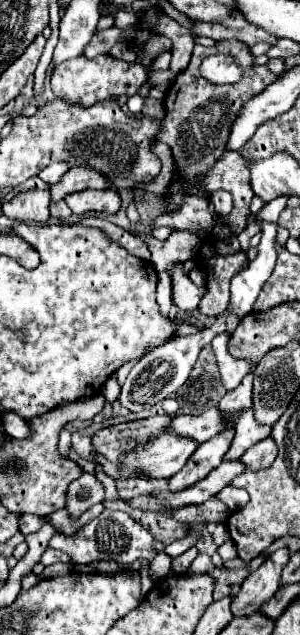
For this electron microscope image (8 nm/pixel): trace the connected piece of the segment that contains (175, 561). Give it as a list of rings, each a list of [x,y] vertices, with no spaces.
[[[194,546],[184,552],[182,555],[172,559],[172,570],[177,574],[184,574],[190,567],[194,559],[198,556],[199,551]]]

